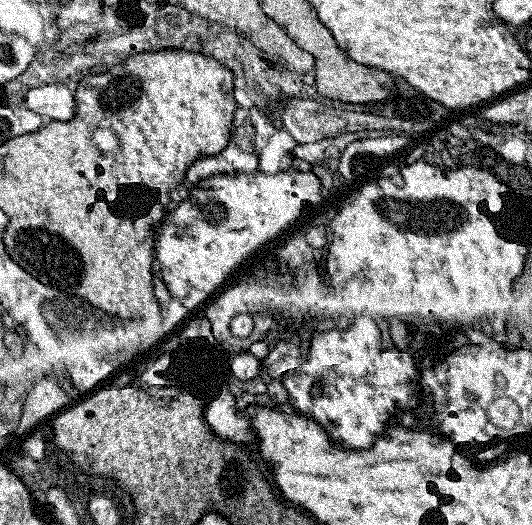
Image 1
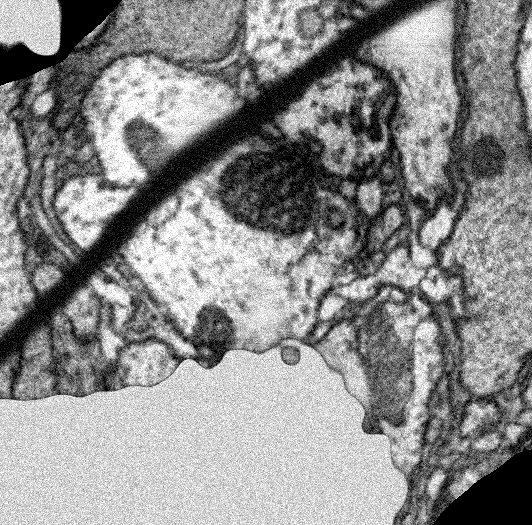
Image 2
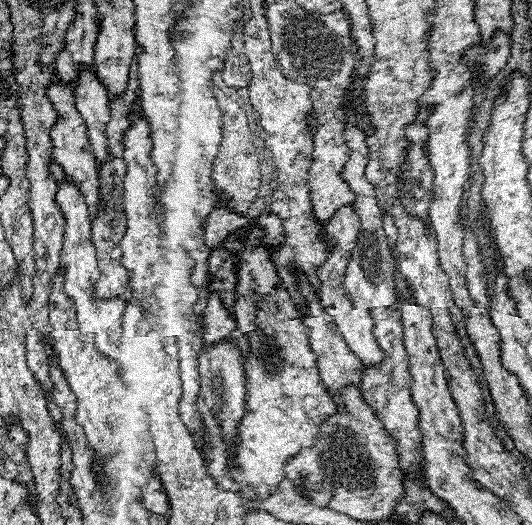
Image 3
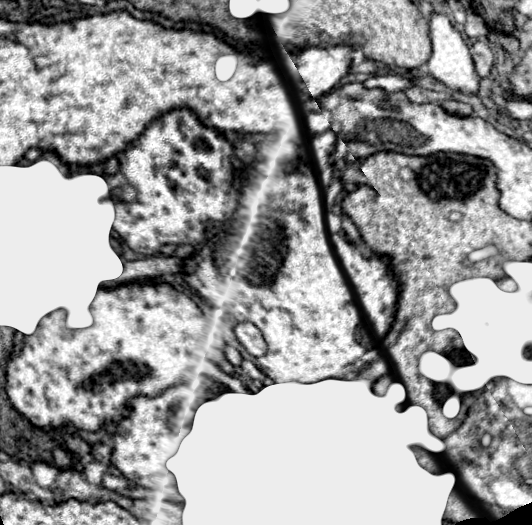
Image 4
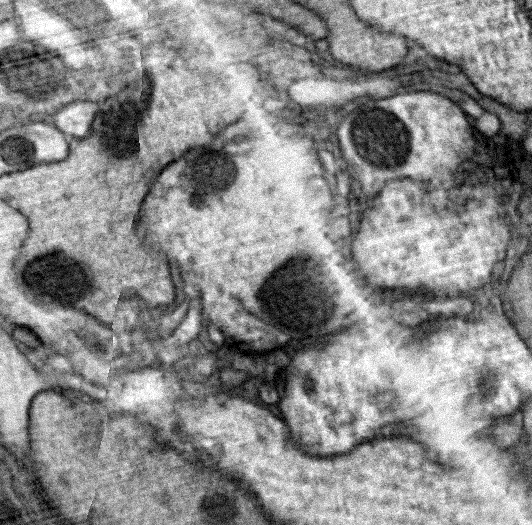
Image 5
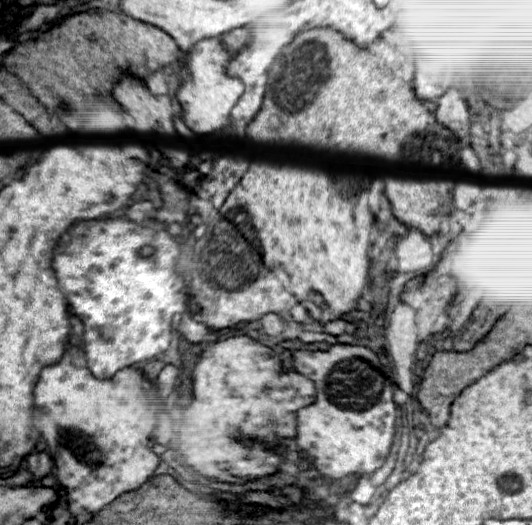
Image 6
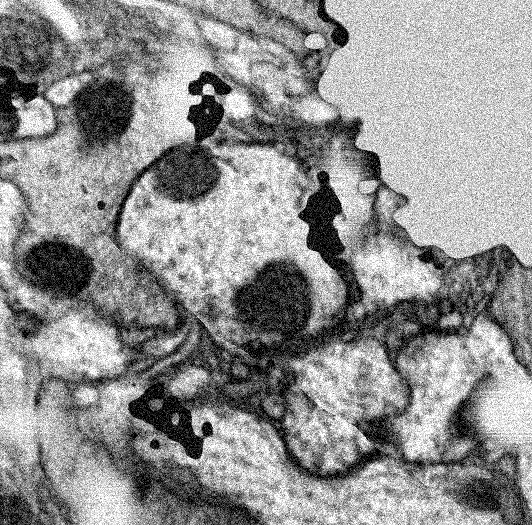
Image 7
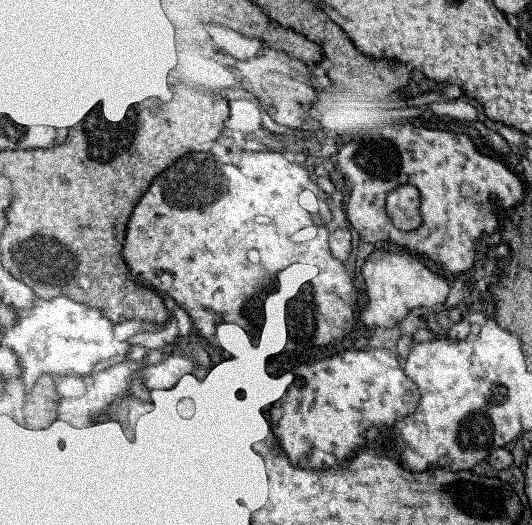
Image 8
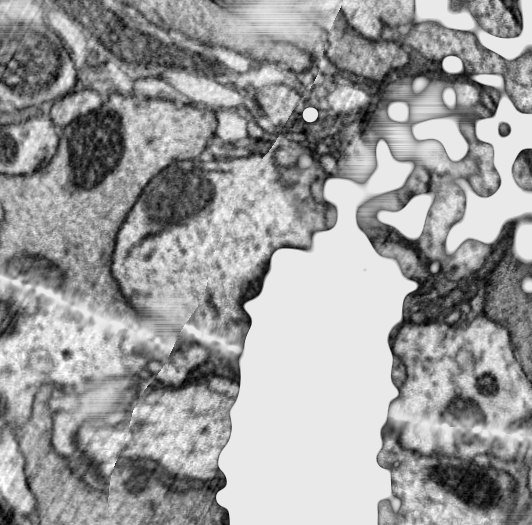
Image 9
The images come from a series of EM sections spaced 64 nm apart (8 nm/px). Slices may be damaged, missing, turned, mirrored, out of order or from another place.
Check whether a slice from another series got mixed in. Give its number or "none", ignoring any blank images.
3

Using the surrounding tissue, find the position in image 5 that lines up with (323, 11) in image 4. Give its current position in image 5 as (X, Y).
(127, 446)

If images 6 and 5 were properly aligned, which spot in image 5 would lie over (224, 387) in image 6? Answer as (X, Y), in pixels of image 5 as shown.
(408, 257)

